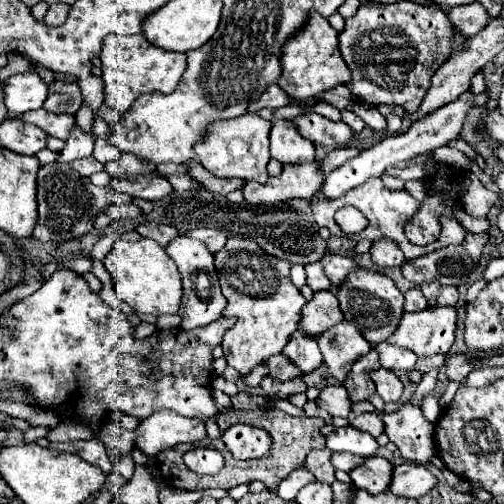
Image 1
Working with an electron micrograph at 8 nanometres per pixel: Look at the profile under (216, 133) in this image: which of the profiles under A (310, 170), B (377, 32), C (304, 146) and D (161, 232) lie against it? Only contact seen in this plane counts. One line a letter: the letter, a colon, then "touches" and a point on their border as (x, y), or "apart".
A: touches (257, 181)
B: apart
C: touches (268, 139)
D: apart

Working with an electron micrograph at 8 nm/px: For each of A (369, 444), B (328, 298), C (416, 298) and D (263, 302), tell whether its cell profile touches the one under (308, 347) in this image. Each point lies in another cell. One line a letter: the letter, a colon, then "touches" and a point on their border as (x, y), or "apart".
A: apart
B: touches (306, 332)
C: apart
D: touches (288, 339)

